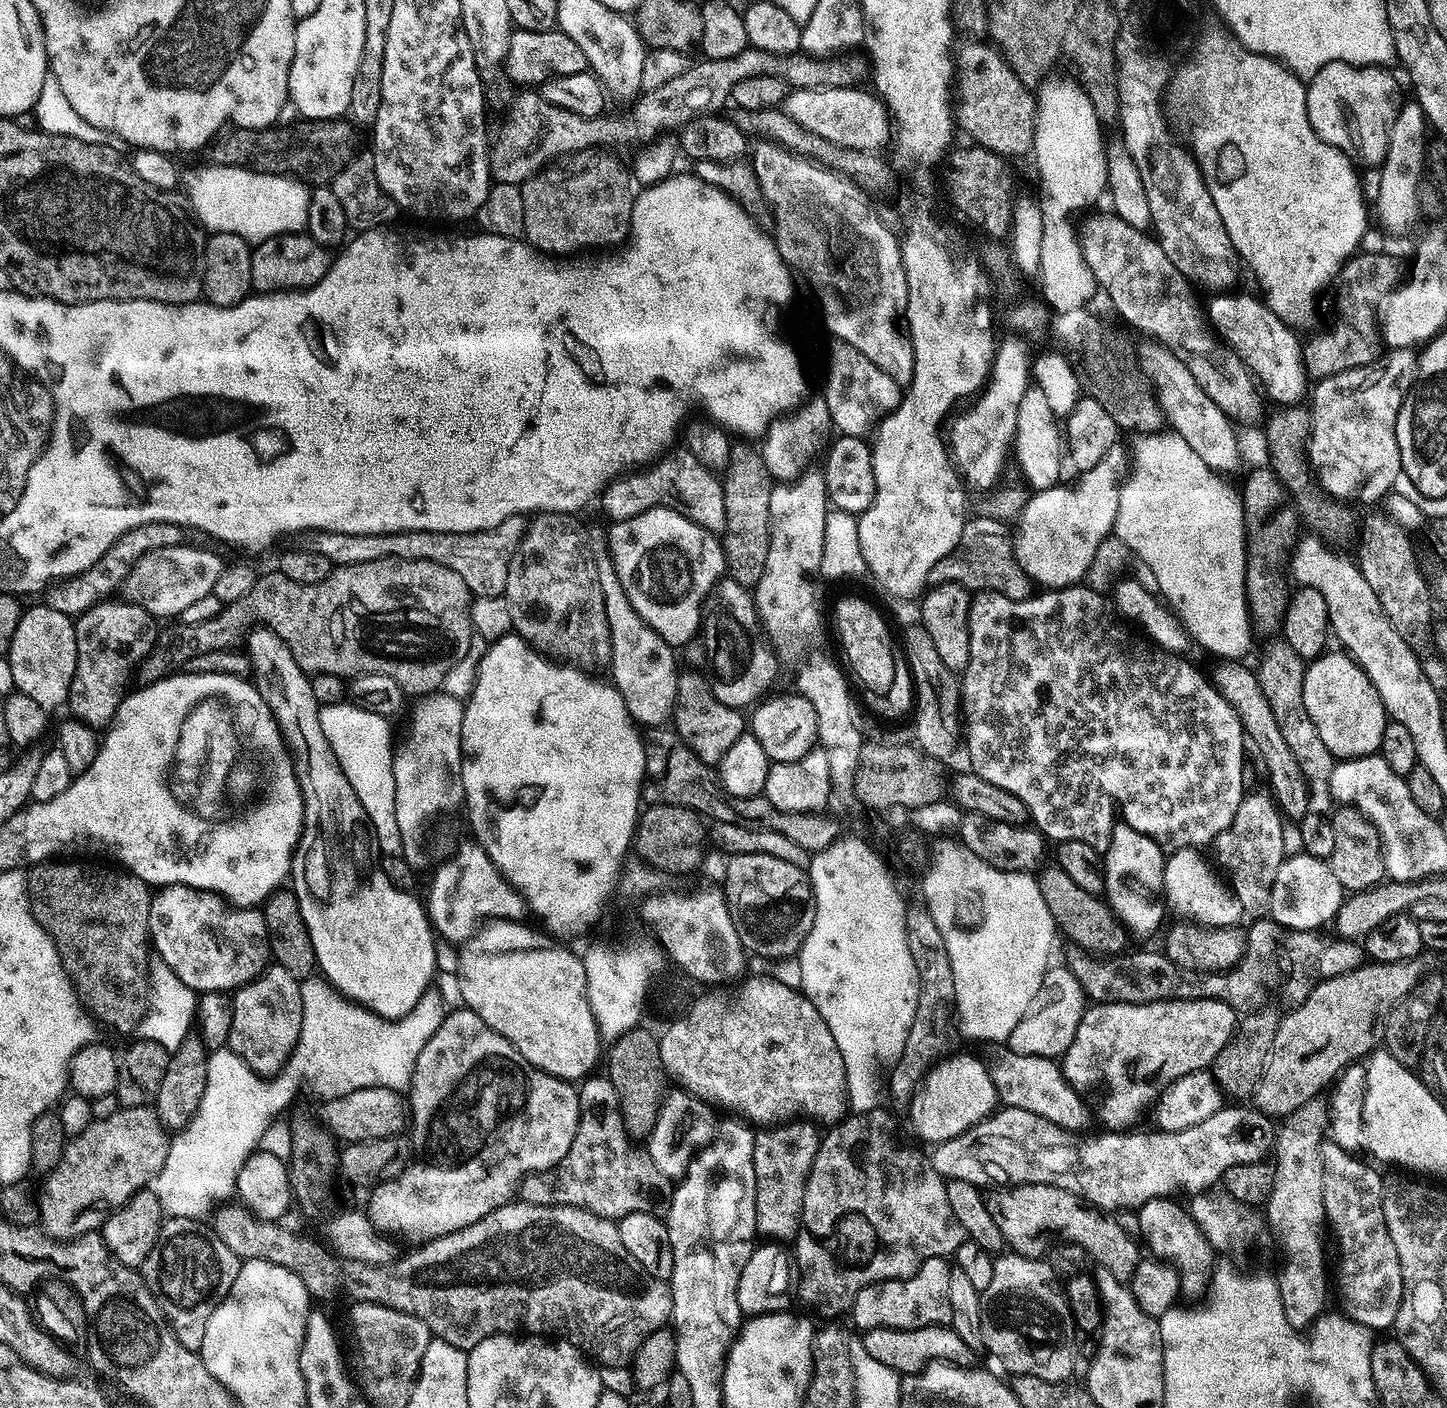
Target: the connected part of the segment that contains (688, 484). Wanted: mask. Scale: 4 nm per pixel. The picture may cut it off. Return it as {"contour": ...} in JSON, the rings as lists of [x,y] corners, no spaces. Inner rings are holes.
{"contour":[[[681,450],[681,452],[665,451],[655,462],[641,467],[641,472],[629,471],[621,474],[603,489],[604,492],[604,512],[609,517],[609,521],[625,520],[634,518],[634,514],[642,514],[651,508],[669,508],[686,518],[690,518],[698,526],[702,526],[707,532],[723,533],[726,526],[726,498],[724,497],[724,486],[721,477],[713,469],[706,467],[694,456],[692,452]]]}

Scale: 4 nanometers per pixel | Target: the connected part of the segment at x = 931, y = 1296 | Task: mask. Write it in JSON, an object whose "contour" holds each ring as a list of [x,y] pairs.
{"contour":[[[943,1256],[922,1262],[913,1276],[904,1280],[882,1280],[858,1290],[850,1309],[850,1317],[861,1333],[875,1328],[934,1328],[952,1322],[950,1306],[950,1274],[953,1267]]]}

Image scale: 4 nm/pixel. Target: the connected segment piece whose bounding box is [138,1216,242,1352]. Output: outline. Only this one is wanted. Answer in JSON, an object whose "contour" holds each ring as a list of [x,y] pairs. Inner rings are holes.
{"contour":[[[173,1216],[165,1219],[160,1225],[160,1237],[154,1242],[154,1250],[146,1254],[144,1263],[139,1265],[138,1271],[144,1277],[146,1286],[154,1294],[158,1306],[164,1312],[168,1325],[174,1330],[178,1342],[186,1346],[186,1350],[199,1352],[202,1346],[202,1338],[206,1338],[206,1322],[210,1322],[210,1314],[214,1314],[216,1305],[223,1296],[234,1286],[234,1278],[238,1278],[238,1270],[241,1266],[240,1257],[226,1246],[211,1231],[199,1228],[195,1219],[186,1216]]]}

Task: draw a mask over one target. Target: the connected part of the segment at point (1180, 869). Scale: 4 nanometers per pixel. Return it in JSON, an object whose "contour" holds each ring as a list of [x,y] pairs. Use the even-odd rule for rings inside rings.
{"contour":[[[1183,848],[1177,852],[1172,852],[1164,862],[1164,894],[1169,905],[1172,904],[1185,917],[1196,922],[1236,922],[1243,917],[1244,912],[1239,904],[1239,898],[1235,896],[1231,887],[1223,879],[1216,877],[1217,869],[1204,861],[1205,853],[1195,848]]]}

